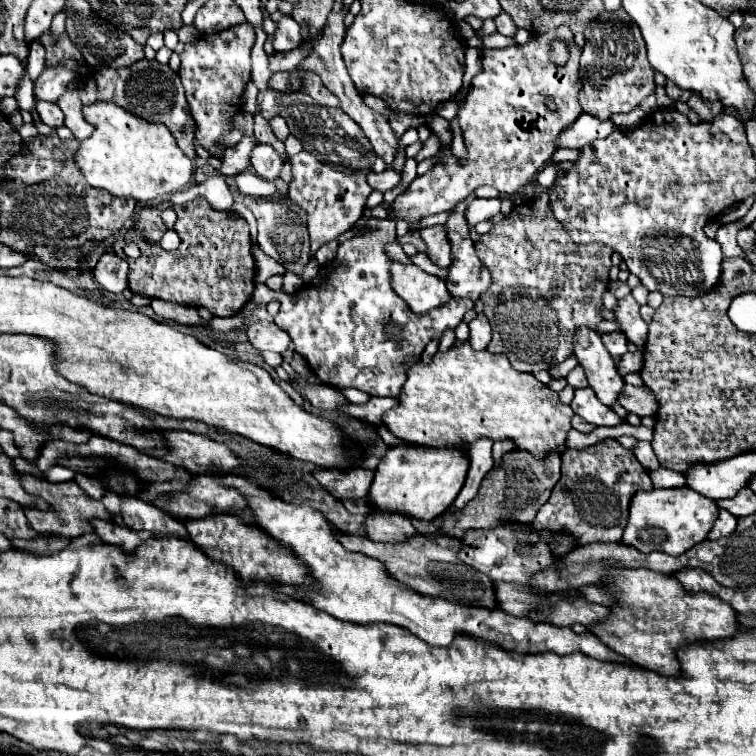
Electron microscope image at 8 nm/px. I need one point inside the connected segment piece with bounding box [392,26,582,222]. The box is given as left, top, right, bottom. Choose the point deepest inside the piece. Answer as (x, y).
(516, 106)

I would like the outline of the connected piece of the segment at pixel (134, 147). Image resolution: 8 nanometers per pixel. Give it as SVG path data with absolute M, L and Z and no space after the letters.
M102 100L90 106L82 106L82 116L88 124L94 126L94 132L90 138L80 142L74 154L74 162L92 188L108 190L114 196L132 196L146 202L188 186L194 162L178 148L166 126L142 120L140 116L118 108L118 104Z

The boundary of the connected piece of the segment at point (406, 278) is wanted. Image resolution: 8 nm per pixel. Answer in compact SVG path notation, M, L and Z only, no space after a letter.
M392 262L390 278L394 292L410 306L414 314L424 314L450 300L446 282L432 274L422 272L418 266Z

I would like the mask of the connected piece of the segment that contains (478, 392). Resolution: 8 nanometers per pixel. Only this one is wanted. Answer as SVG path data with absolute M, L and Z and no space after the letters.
M454 342L448 352L436 352L428 364L416 358L406 368L406 384L398 396L398 406L388 410L382 418L382 424L400 440L418 444L418 446L470 446L478 438L490 440L514 440L516 448L528 450L534 456L546 456L548 452L564 452L566 434L572 428L570 418L574 416L572 408L562 404L558 394L548 386L540 384L532 374L518 372L512 368L506 356L490 354L488 350L474 350L470 342Z

